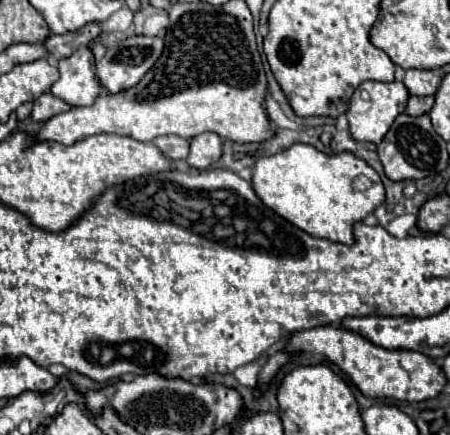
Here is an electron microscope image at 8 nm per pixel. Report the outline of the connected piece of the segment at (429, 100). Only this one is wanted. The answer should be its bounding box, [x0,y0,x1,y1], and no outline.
[406,97,434,117]

